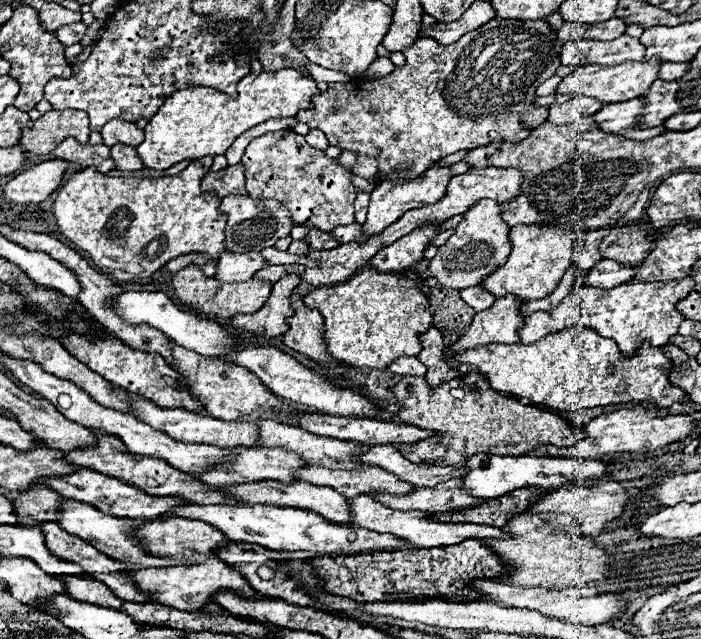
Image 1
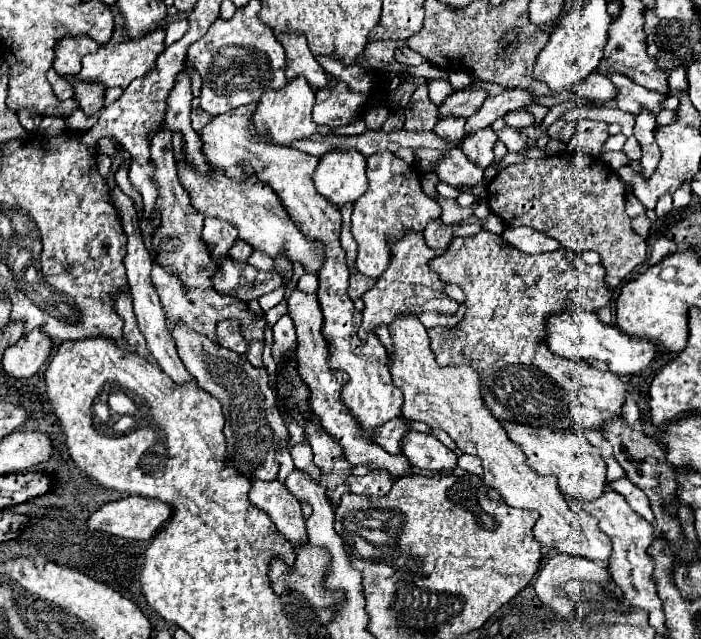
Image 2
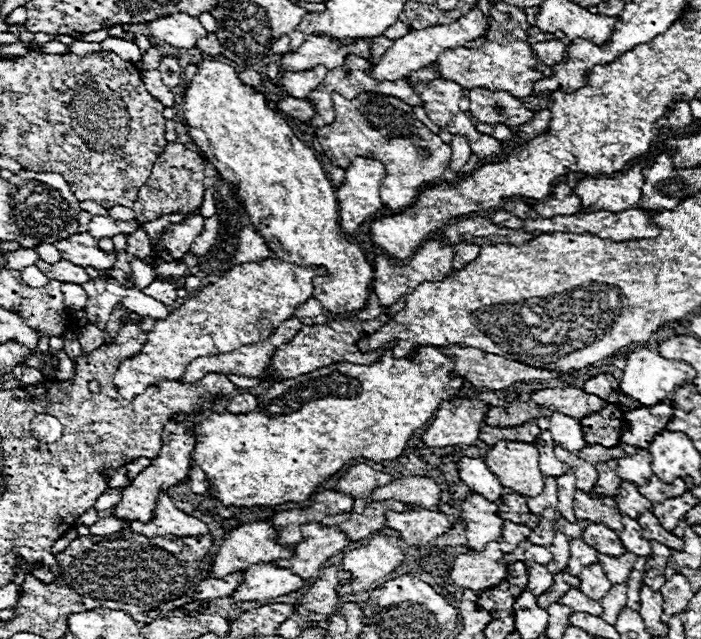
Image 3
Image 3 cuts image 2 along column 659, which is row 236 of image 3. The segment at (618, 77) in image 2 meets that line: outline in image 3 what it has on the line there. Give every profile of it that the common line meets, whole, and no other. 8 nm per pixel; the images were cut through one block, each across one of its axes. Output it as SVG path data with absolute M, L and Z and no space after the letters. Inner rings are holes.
M92 216L90 226L88 226L88 234L90 236L98 236L98 238L112 238L116 234L132 234L138 228L136 220L130 222L120 222L114 220L112 216Z

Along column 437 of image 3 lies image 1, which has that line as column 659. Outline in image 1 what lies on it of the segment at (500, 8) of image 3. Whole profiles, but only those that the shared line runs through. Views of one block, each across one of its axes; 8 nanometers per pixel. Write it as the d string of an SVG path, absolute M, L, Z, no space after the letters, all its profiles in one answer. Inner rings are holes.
M648 60L648 62L622 62L614 66L578 66L574 72L566 74L562 82L556 88L556 94L586 94L590 98L600 100L602 104L614 104L614 102L624 102L632 100L636 96L644 96L650 88L650 84L658 78L660 70L660 60Z

